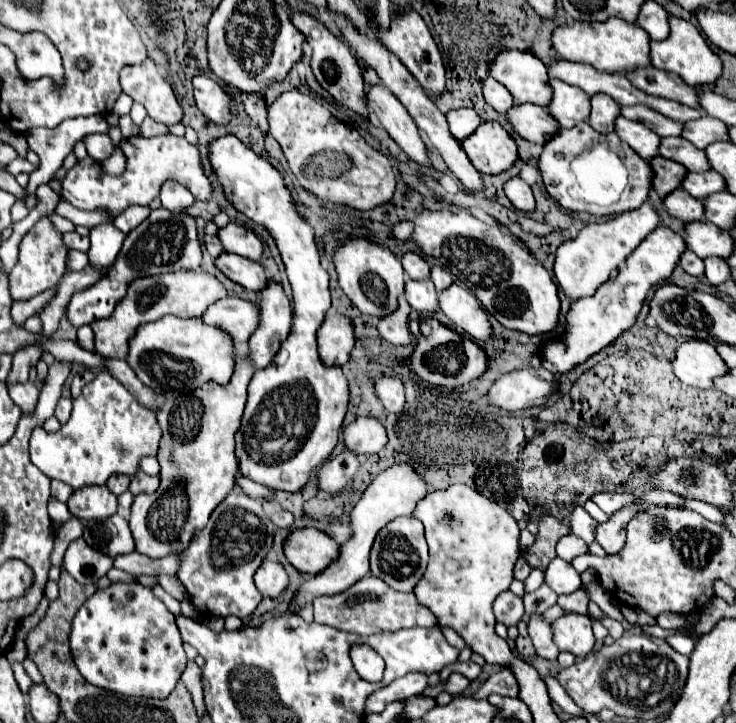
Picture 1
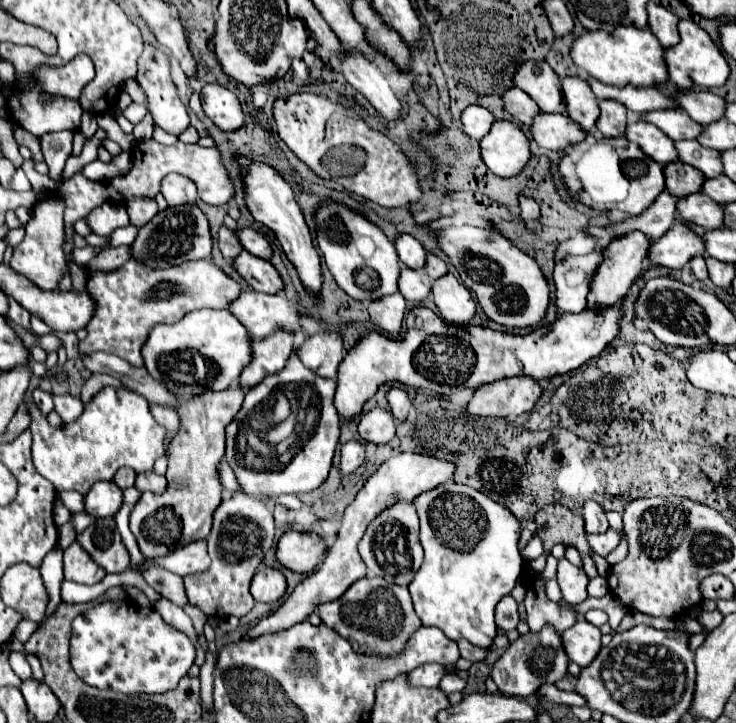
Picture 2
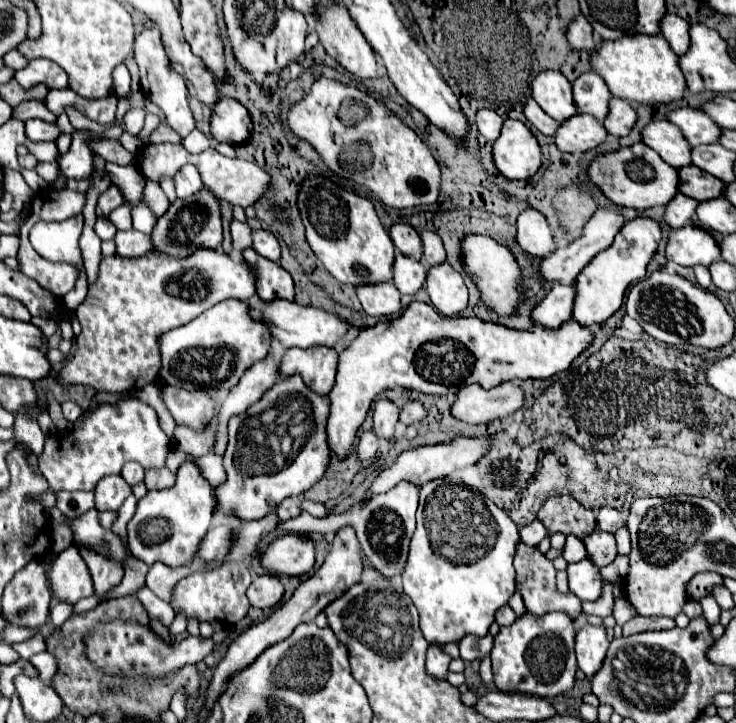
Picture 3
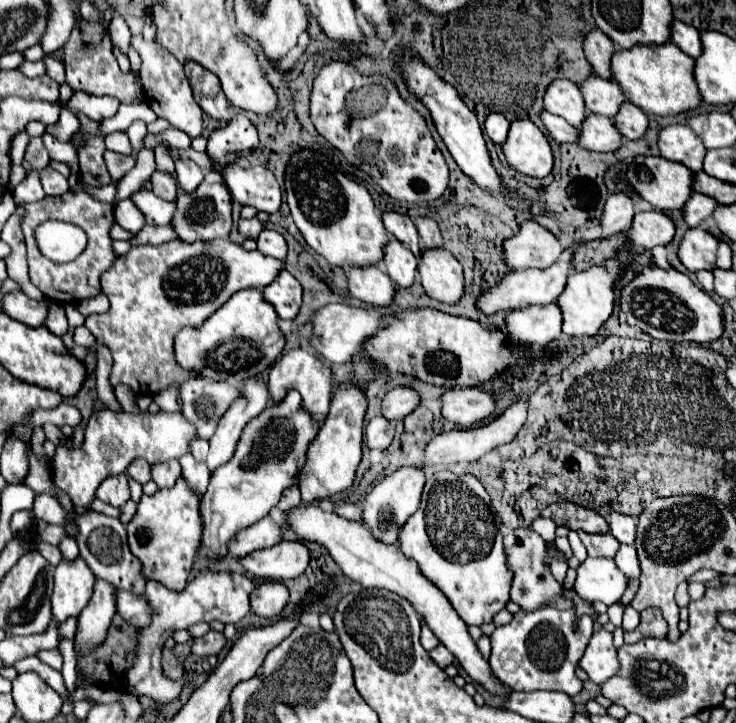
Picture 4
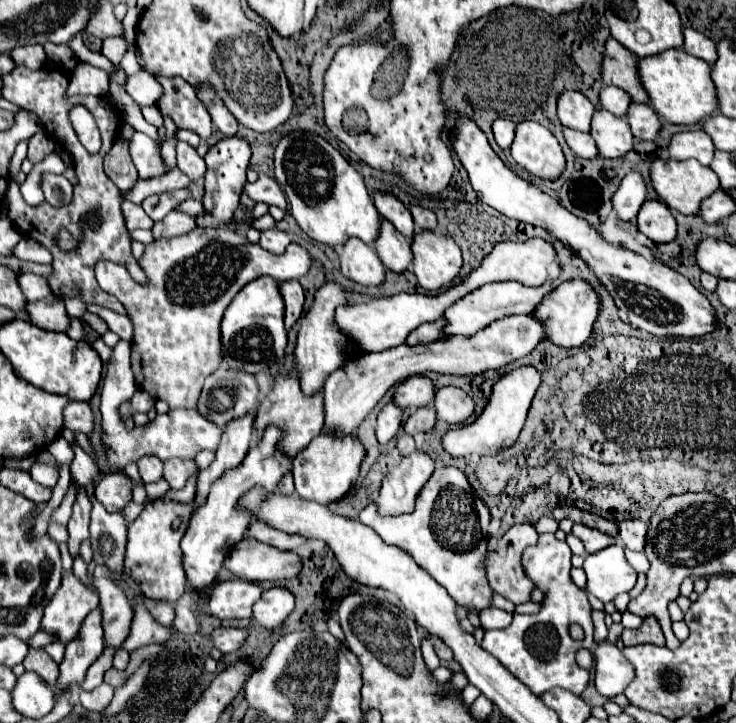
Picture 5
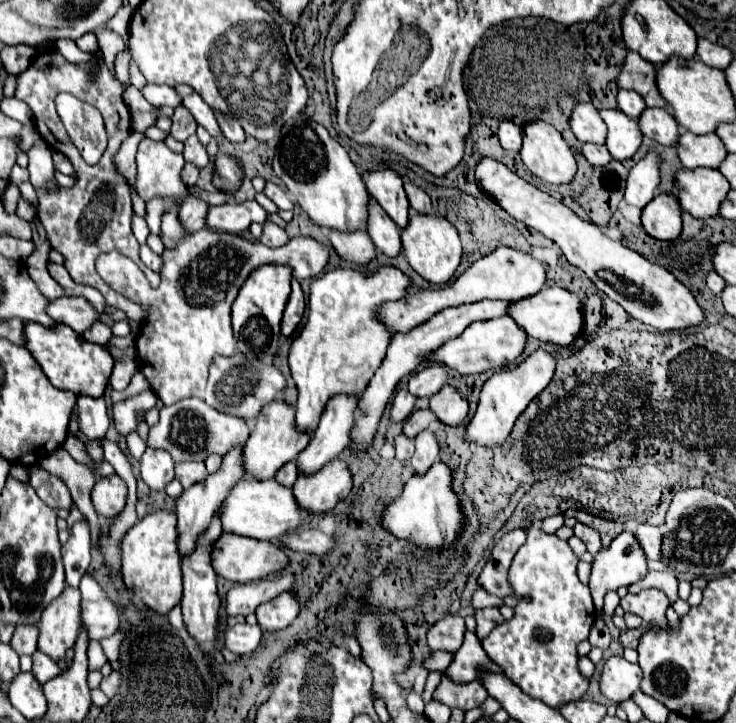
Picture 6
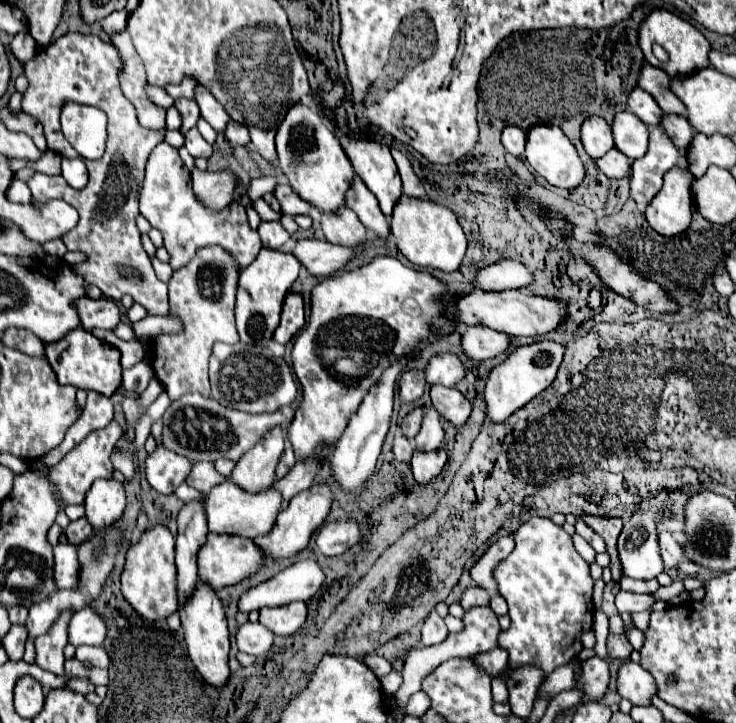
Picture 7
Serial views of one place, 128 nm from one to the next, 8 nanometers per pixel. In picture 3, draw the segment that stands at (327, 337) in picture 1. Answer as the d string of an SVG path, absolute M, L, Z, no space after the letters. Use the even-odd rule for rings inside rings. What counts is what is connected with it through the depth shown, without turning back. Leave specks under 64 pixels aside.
M288 348L280 360L280 378L290 378L294 374L302 376L304 384L316 392L318 396L328 396L334 386L336 376L336 364L338 364L338 352L332 352L332 348Z

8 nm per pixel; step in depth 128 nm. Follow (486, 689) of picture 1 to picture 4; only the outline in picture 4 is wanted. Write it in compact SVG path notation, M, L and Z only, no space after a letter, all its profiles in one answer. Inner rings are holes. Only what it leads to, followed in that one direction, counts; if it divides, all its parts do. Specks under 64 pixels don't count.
M542 608L536 612L520 610L514 614L512 622L500 626L492 632L492 652L490 666L500 682L508 684L512 690L560 690L574 696L582 690L582 680L576 678L574 668L584 654L588 640L594 634L592 620L588 616L580 618L580 630L572 630L576 612Z

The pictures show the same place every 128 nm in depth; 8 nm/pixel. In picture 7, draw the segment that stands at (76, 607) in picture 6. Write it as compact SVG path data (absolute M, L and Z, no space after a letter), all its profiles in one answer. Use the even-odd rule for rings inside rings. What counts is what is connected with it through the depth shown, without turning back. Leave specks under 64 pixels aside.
M64 612L60 620L40 638L36 638L36 664L42 670L64 676L64 646L68 644L68 620L72 612Z

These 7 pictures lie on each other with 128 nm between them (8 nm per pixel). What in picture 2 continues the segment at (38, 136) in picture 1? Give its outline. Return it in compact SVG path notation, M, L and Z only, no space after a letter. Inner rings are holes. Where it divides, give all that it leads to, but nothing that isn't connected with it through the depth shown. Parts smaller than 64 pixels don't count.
M54 132L54 134L44 134L40 138L42 142L42 152L44 161L48 164L49 176L60 188L64 184L62 170L72 154L72 132Z

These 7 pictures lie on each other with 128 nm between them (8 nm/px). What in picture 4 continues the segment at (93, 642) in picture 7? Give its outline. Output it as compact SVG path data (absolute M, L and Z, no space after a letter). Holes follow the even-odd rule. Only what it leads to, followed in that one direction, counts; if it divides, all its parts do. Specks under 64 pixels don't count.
M64 538L62 542L60 542L60 552L62 552L62 556L64 556L64 560L76 560L76 558L80 558L80 550L78 550L78 544L72 540L72 538ZM116 592L116 612L124 618L124 622L128 622L130 626L142 628L150 624L150 608L146 598L138 598L132 596L130 592Z

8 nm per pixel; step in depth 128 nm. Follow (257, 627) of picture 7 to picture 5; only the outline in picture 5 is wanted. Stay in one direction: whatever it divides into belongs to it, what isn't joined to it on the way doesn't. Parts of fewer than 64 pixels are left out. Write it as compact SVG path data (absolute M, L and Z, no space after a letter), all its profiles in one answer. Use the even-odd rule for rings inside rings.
M216 628L212 632L214 646L218 650L222 650L224 654L240 650L242 644L246 642L246 638L248 638L248 630L246 628Z

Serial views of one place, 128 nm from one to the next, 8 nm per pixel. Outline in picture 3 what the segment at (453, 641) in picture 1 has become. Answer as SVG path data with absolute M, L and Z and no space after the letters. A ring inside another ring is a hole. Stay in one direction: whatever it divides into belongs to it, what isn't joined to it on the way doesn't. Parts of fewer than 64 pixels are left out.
M488 633L485 637L466 635L458 643L460 657L463 660L479 660L486 654L490 654L493 647L494 638Z

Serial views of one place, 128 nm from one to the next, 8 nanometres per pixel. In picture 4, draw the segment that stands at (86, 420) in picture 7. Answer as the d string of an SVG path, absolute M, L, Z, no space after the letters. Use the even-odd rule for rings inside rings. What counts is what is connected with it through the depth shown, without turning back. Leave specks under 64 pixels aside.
M62 402L58 408L52 408L48 412L36 412L36 416L32 416L32 420L28 420L28 424L24 424L24 428L18 428L14 432L14 436L30 442L30 434L36 426L44 426L44 424L54 424L54 426L78 426L82 422L82 414L76 406Z

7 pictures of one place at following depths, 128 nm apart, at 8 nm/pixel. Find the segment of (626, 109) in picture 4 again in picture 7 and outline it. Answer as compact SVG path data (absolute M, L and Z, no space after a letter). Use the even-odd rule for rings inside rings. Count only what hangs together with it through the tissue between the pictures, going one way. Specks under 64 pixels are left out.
M670 114L662 120L662 126L668 132L668 136L672 136L672 140L676 140L676 146L680 150L688 150L688 146L692 144L692 138L694 138L694 128L684 116Z

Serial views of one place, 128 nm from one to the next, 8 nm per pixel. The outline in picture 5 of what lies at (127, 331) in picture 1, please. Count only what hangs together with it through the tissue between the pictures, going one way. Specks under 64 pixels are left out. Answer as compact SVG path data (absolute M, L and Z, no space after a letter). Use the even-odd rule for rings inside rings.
M194 228L192 232L176 238L160 238L146 246L146 252L140 260L140 266L148 274L148 286L138 284L130 278L128 270L122 264L100 260L96 264L96 280L102 290L116 296L128 310L128 318L134 324L134 338L132 338L132 370L136 376L138 388L146 390L154 400L164 400L169 411L176 412L176 418L182 418L182 408L196 410L204 380L216 368L220 368L224 360L222 350L222 332L220 324L224 318L224 310L234 300L234 296L252 280L260 276L272 276L278 282L298 280L302 278L312 266L310 252L292 242L284 254L272 254L264 250L260 244L248 242L246 236L238 236L228 228Z

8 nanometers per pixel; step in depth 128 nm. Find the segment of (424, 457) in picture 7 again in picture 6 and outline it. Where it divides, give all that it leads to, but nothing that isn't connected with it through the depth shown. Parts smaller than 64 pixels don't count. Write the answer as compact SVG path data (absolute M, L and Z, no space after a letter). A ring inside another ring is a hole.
M436 460L426 474L412 474L404 486L402 496L384 510L382 524L394 536L408 538L418 546L452 546L452 540L462 526L462 512L458 508L458 498L450 490L450 468Z

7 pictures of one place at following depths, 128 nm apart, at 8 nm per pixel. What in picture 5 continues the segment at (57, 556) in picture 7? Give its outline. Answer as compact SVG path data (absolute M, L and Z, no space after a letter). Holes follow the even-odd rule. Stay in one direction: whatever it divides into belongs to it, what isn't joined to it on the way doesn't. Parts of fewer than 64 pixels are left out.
M78 488L78 496L76 496L76 502L74 502L74 512L72 512L72 518L68 522L68 552L72 558L80 556L80 544L82 540L88 540L88 524L90 524L90 510L92 510L92 504L86 496L86 490L84 488Z

